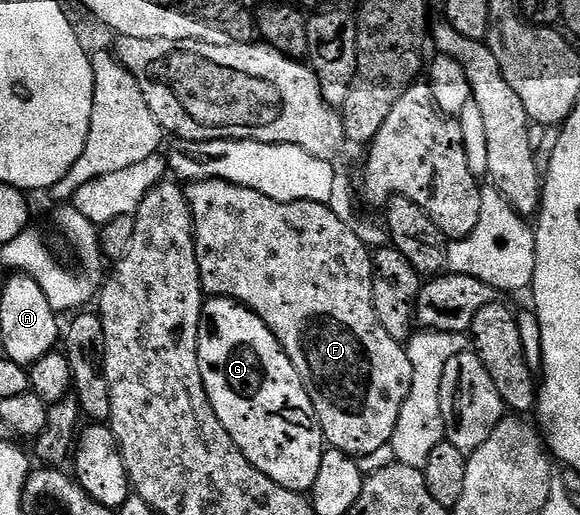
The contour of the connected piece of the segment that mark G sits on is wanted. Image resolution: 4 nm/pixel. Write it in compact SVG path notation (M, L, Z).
M228 297L205 300L198 327L198 367L202 371L202 383L214 407L214 415L218 415L222 427L226 427L242 455L246 455L262 475L274 479L276 485L307 494L318 479L326 450L324 432L320 430L308 388L302 383L298 371L294 371L294 363L290 363L286 351L282 351L278 339L274 339L270 327L266 327L254 311Z

